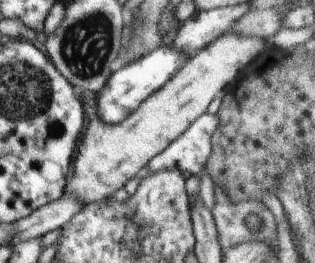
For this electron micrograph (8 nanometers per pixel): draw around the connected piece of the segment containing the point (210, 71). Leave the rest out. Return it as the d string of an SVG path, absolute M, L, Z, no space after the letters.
M225 32L187 59L157 92L146 98L123 122L107 126L93 118L87 126L85 138L76 148L64 194L87 206L109 199L119 188L132 186L139 170L205 113L217 92L223 91L235 80L239 72L243 72L252 60L266 51L267 46L264 39Z

